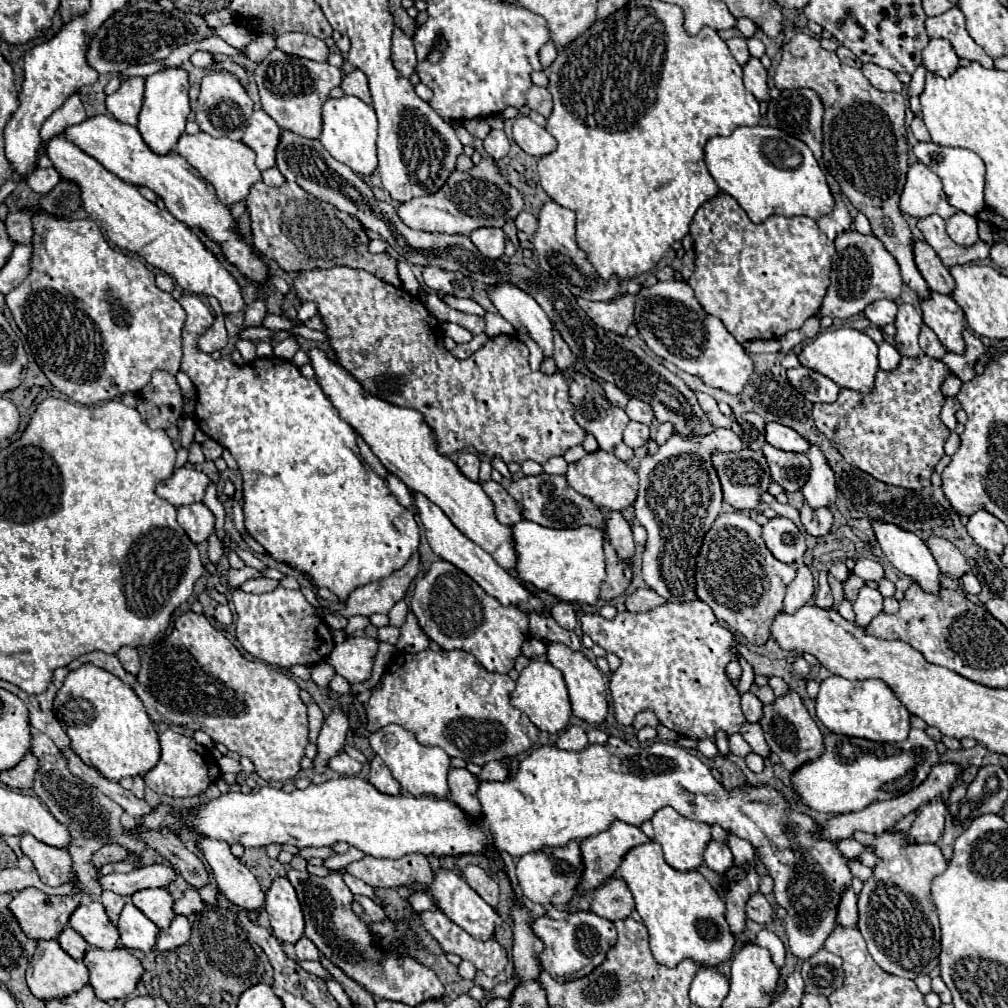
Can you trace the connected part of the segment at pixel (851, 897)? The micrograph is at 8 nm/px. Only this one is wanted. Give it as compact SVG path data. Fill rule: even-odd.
M848 886L844 894L840 896L840 910L838 910L838 922L842 926L856 926L858 922L858 908L856 908L856 894Z

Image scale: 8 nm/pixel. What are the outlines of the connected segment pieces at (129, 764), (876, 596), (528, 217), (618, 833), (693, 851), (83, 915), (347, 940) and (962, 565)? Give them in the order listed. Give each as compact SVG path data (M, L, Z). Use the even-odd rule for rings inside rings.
M84 664L78 670L72 670L66 676L62 688L56 692L52 710L54 710L54 716L60 722L60 726L70 736L74 752L82 758L84 764L94 766L108 780L118 782L124 776L132 776L132 778L134 776L144 776L160 760L158 732L156 732L152 720L148 718L148 714L144 710L144 704L140 702L138 694L128 684L124 684L120 678L116 678L114 674L102 670L94 664Z
M864 586L854 600L854 614L856 614L856 624L858 626L868 626L880 612L882 612L882 594L876 588Z
M522 212L518 218L516 218L516 228L526 232L526 234L534 234L536 232L536 218L528 212Z
M612 822L608 830L582 840L580 850L586 870L582 874L580 890L590 890L604 884L620 866L622 856L630 848L648 840L650 838L638 826L626 822Z
M658 810L652 816L654 840L662 846L666 862L676 870L696 870L704 862L710 826L684 818L676 810Z
M100 900L80 904L70 916L70 926L78 934L82 934L90 946L104 950L114 950L118 946L120 932L116 930L116 924L110 922L106 908Z
M290 870L288 880L292 882L298 900L304 910L306 936L316 944L320 954L338 966L346 976L356 980L364 990L376 998L398 1000L408 1006L418 1006L430 998L444 998L444 986L440 984L434 970L420 964L416 958L396 958L396 954L380 954L372 946L372 934L368 934L368 924L352 912L354 896L342 882L340 874L318 878L306 870Z
M930 536L926 540L926 546L930 548L934 560L938 562L938 568L946 572L946 576L960 578L962 574L970 572L966 558L960 554L960 550L950 540L940 538L940 536Z

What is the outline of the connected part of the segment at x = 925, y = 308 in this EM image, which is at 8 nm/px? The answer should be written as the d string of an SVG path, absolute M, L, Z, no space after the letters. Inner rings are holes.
M932 290L928 298L920 298L920 308L922 308L924 324L934 330L934 334L948 348L948 352L964 354L966 348L962 340L964 312L952 300L952 296Z

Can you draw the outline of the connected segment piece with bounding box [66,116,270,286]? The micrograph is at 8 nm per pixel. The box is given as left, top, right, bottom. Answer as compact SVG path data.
M94 116L94 118L86 118L82 124L68 126L66 138L72 144L76 144L80 150L84 150L86 154L96 158L106 170L110 170L124 182L134 186L146 186L152 192L156 192L156 196L164 200L166 210L176 220L184 222L188 228L200 228L210 240L220 244L224 258L230 264L234 264L248 282L254 282L260 286L266 284L266 280L270 278L268 264L240 236L236 218L230 214L230 208L216 198L214 186L208 180L204 180L198 174L198 170L192 168L180 154L176 152L168 152L164 156L152 154L152 150L144 146L144 140L140 138L140 132L134 126L122 124L108 116Z

